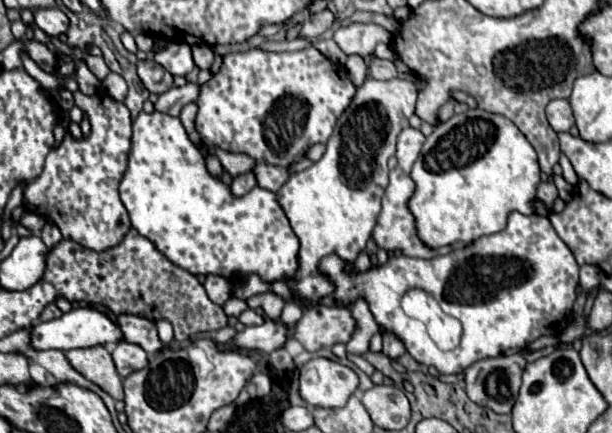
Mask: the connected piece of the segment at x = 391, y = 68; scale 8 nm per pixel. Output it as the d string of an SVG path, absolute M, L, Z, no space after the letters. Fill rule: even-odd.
M373 58L369 68L367 68L367 74L375 80L391 80L397 76L397 68L393 64L393 60L381 60L381 58Z

